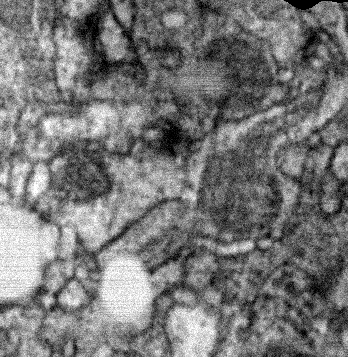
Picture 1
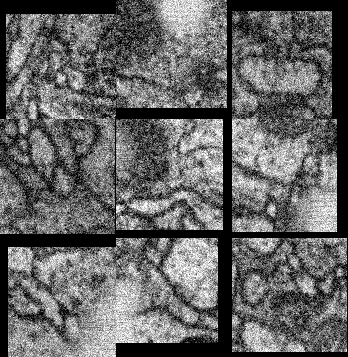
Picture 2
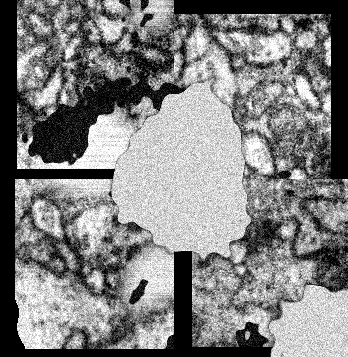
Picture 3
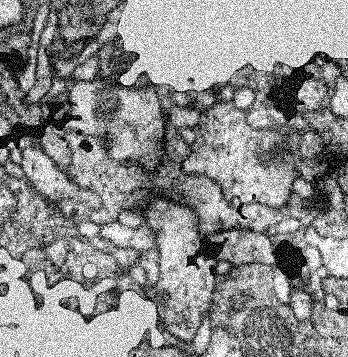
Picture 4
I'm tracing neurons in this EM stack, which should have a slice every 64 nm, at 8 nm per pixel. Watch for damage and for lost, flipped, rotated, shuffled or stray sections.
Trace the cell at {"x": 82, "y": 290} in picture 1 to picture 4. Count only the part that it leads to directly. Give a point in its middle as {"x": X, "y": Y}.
{"x": 314, "y": 261}

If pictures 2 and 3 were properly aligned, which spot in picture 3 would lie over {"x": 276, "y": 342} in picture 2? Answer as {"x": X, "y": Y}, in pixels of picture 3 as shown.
{"x": 278, "y": 163}

